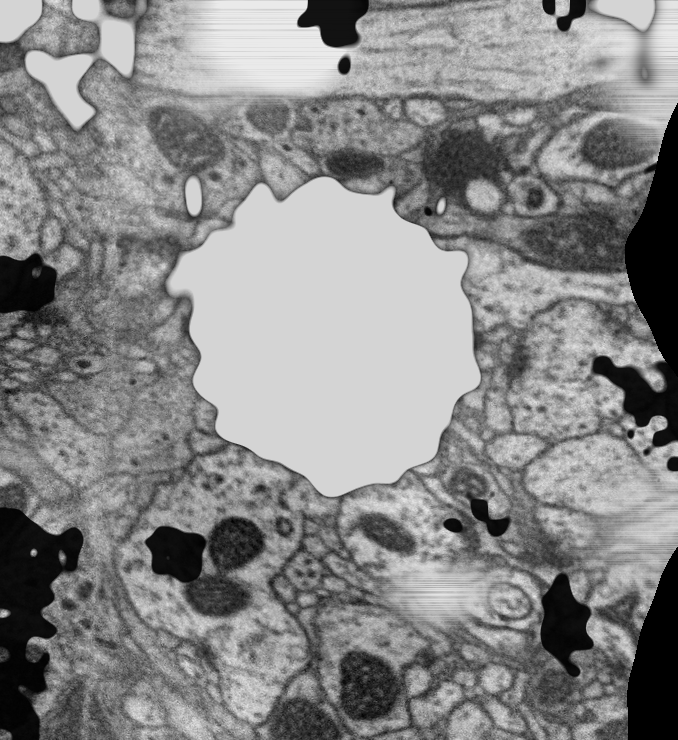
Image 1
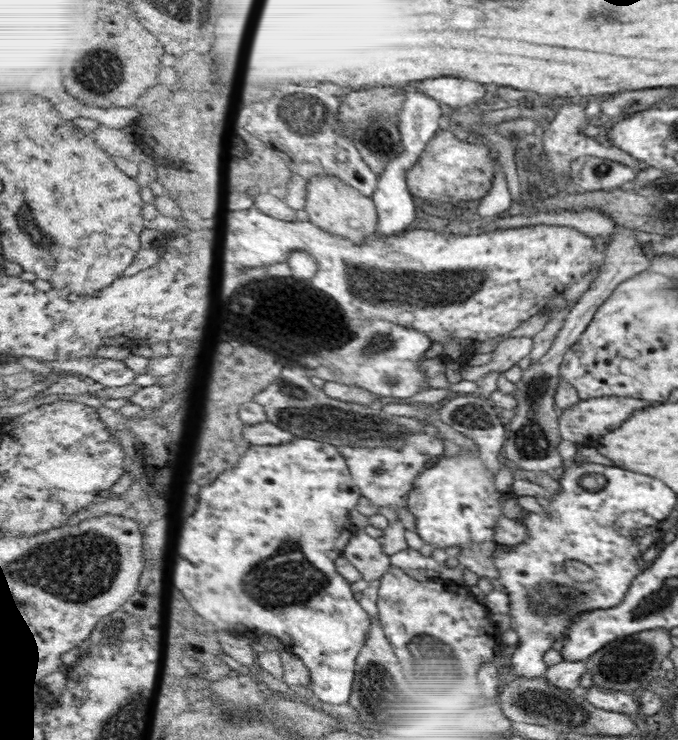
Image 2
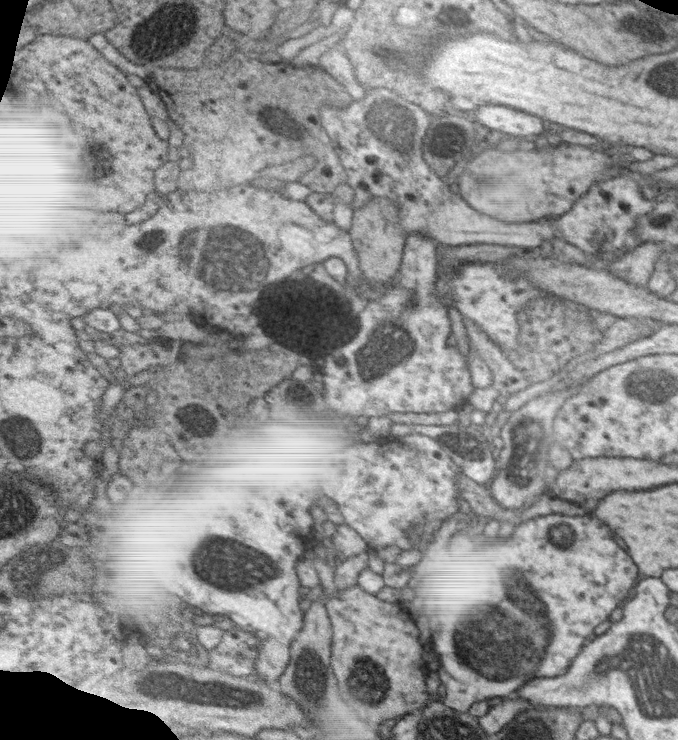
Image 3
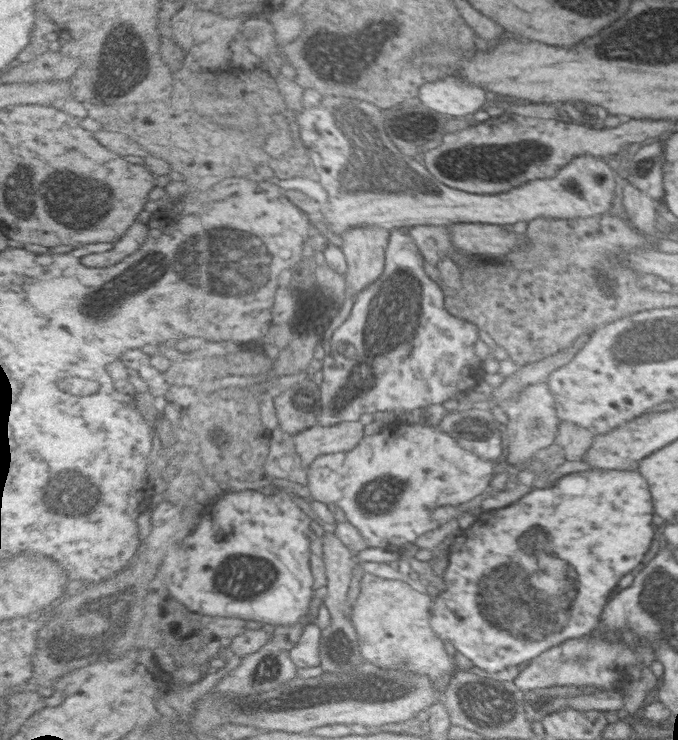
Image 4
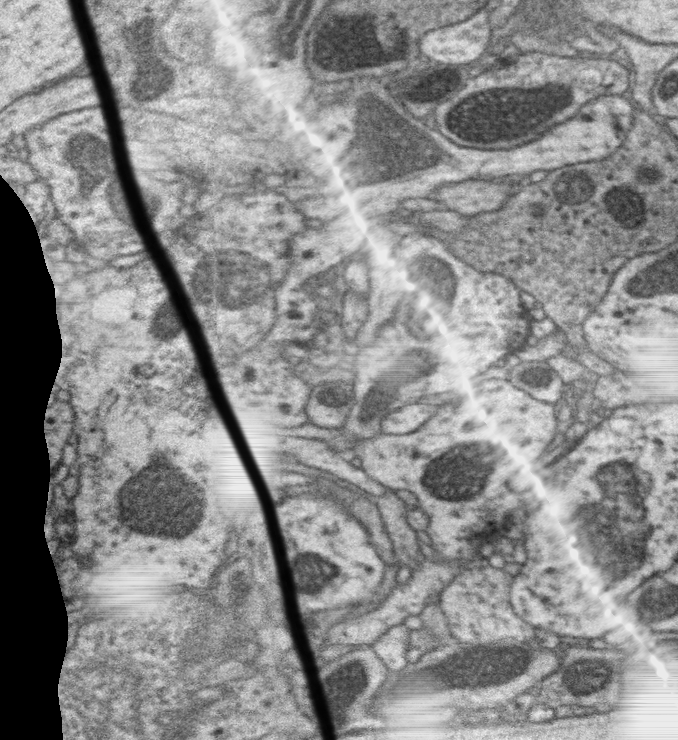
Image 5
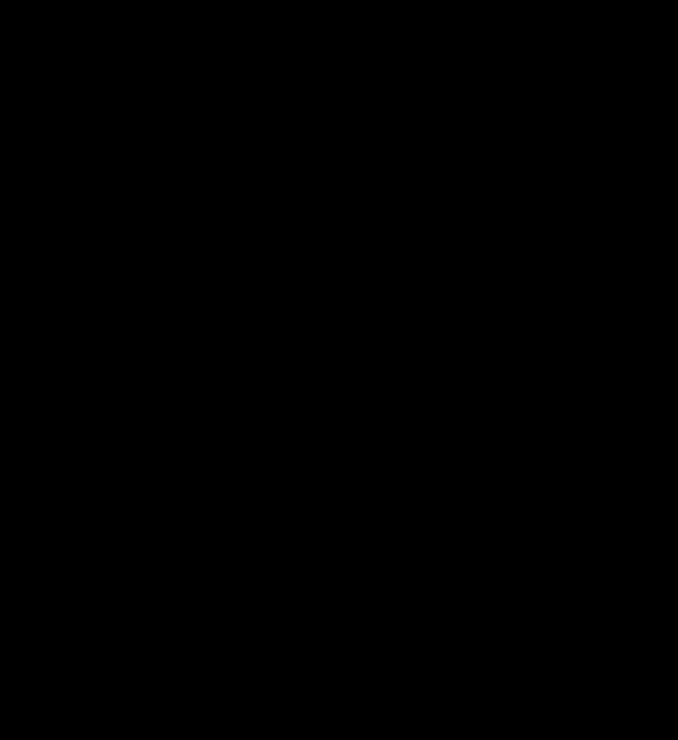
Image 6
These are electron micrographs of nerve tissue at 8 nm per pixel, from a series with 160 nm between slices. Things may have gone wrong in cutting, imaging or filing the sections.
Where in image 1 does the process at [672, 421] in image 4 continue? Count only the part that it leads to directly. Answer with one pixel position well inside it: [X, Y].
[518, 450]

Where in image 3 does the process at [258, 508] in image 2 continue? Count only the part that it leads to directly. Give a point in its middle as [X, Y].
[229, 542]

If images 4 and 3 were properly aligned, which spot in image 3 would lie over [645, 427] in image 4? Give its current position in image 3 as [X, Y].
[622, 468]

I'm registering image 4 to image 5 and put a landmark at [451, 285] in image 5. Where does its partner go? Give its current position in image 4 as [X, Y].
[417, 311]

